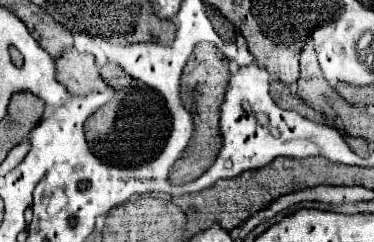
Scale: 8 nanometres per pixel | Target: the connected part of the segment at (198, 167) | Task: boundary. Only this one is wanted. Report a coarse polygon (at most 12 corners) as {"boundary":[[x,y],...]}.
{"boundary":[[200,43],[185,65],[181,99],[193,137],[173,169],[197,179],[217,157],[229,59]]}

